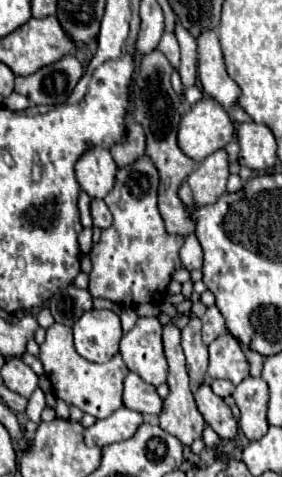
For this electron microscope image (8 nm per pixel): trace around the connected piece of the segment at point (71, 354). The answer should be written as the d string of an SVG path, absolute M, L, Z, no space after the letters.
M52 324L46 330L46 340L40 344L40 362L44 366L44 374L52 382L56 398L64 400L66 404L78 406L84 414L92 414L96 418L106 418L114 410L122 406L122 386L124 386L124 374L128 374L128 368L124 366L124 360L120 354L110 358L104 364L88 362L82 358L74 344L72 344L72 328L64 324Z

